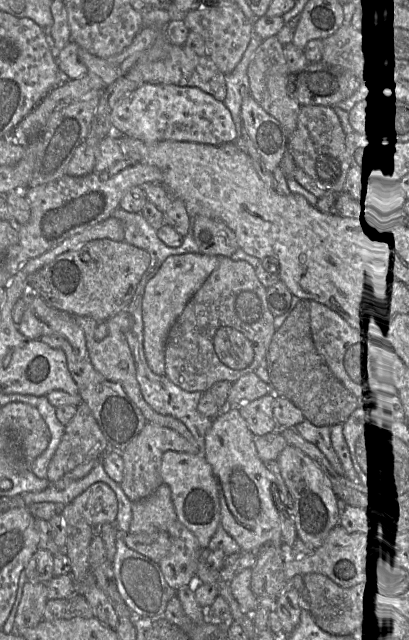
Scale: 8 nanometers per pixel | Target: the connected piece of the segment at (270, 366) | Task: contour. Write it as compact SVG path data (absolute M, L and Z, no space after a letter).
M298 300L283 323L276 328L264 366L273 393L291 401L301 410L305 420L315 426L343 425L361 408L361 400L344 387L317 352L310 327L311 301Z

